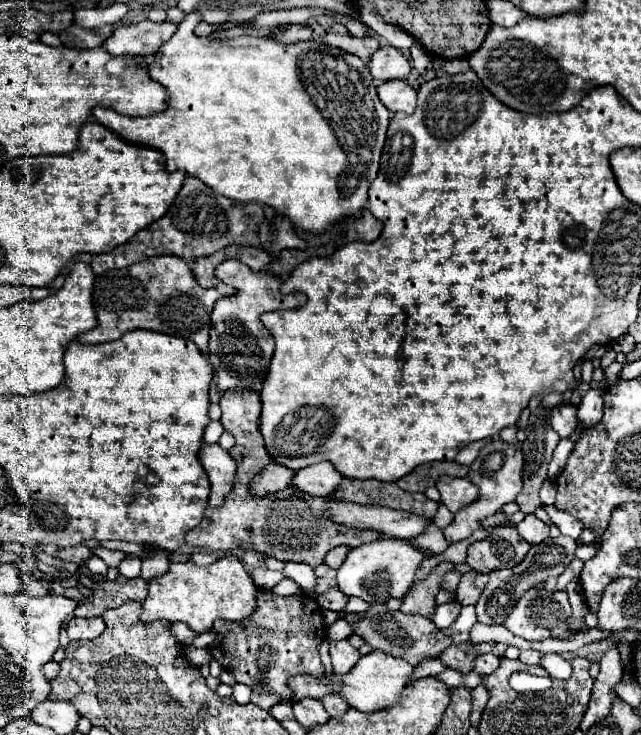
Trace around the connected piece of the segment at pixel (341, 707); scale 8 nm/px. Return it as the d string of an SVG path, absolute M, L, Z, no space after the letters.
M328 695L326 699L322 699L322 705L324 705L324 709L328 711L330 717L340 717L350 709L348 703L338 695Z

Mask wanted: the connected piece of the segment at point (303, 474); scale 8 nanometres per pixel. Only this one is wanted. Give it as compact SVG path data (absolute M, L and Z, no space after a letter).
M322 461L296 471L290 485L314 497L328 497L334 493L340 481L342 481L342 475L338 475L338 471L330 467L330 463Z

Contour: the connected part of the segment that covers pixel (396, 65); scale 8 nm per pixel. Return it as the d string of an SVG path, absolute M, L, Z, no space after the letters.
M382 45L370 59L368 69L374 77L374 83L380 85L390 79L406 79L410 73L410 61L404 53L392 45Z

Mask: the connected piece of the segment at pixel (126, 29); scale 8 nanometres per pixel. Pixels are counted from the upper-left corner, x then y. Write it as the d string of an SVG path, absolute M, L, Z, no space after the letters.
M142 21L136 25L120 25L114 35L104 43L104 49L110 55L154 55L166 43L178 27L170 21L152 23Z

